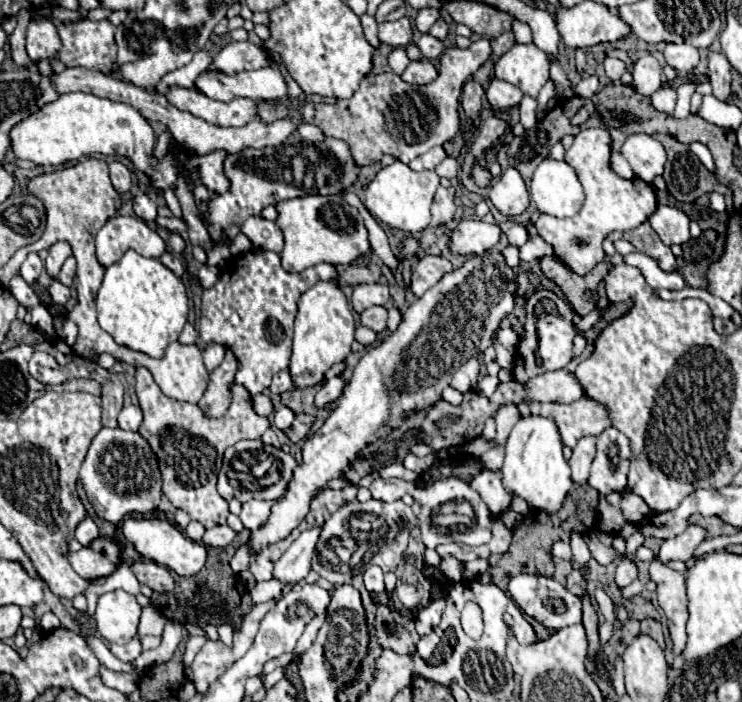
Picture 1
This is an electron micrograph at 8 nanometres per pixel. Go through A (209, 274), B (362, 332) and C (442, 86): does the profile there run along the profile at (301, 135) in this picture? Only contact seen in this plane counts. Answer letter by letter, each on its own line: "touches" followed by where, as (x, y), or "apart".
A: touches (214, 265)
B: apart
C: touches (334, 137)

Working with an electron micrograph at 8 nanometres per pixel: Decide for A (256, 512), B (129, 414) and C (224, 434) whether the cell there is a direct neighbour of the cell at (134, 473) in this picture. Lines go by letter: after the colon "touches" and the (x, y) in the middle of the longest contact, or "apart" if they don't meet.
A: apart
B: touches (127, 429)
C: touches (155, 458)

